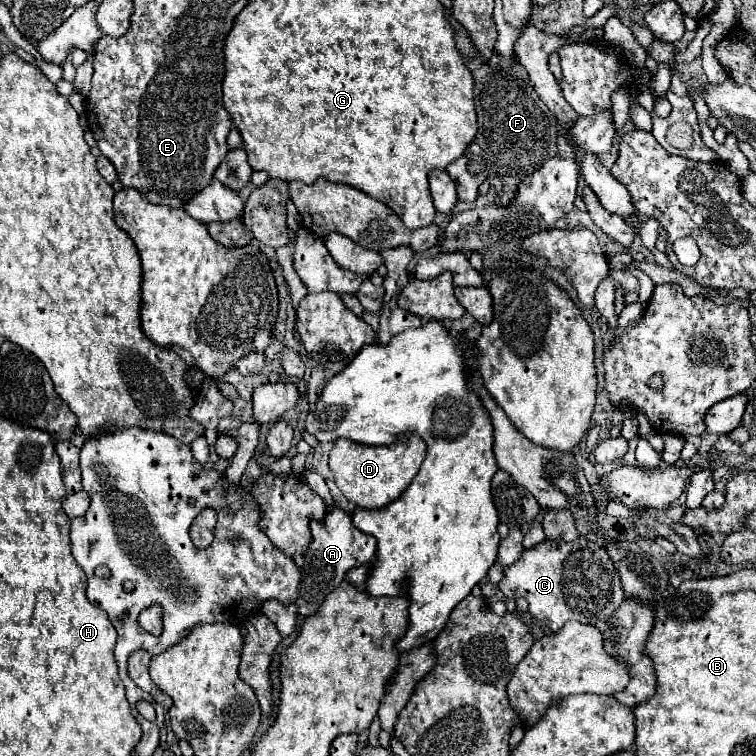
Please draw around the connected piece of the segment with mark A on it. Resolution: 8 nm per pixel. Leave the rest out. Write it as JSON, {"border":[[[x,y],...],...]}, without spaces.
{"border":[[[338,505],[326,511],[324,521],[310,521],[312,531],[312,543],[304,551],[304,565],[300,569],[302,581],[298,585],[298,613],[302,617],[308,617],[310,613],[316,613],[318,605],[324,601],[326,593],[330,593],[332,587],[336,587],[336,579],[344,579],[346,571],[352,567],[368,565],[376,557],[376,541],[372,535],[366,535],[358,531],[352,525],[352,515]]]}

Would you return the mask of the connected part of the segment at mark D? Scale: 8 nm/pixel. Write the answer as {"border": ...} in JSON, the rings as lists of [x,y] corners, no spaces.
{"border":[[[400,437],[390,445],[358,445],[354,441],[336,441],[330,451],[330,469],[334,473],[336,485],[342,489],[344,497],[364,509],[380,509],[398,499],[418,473],[426,455],[426,445],[420,437]]]}

